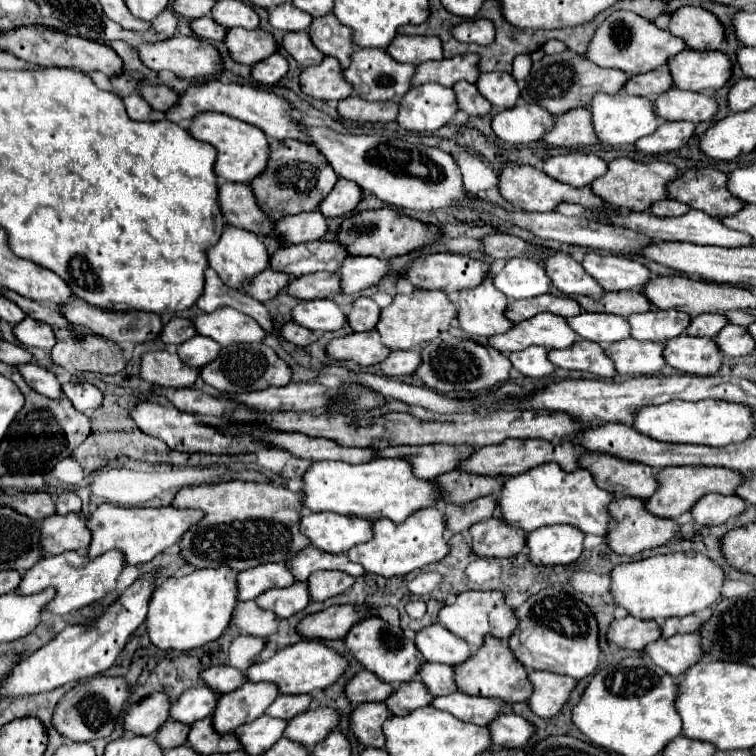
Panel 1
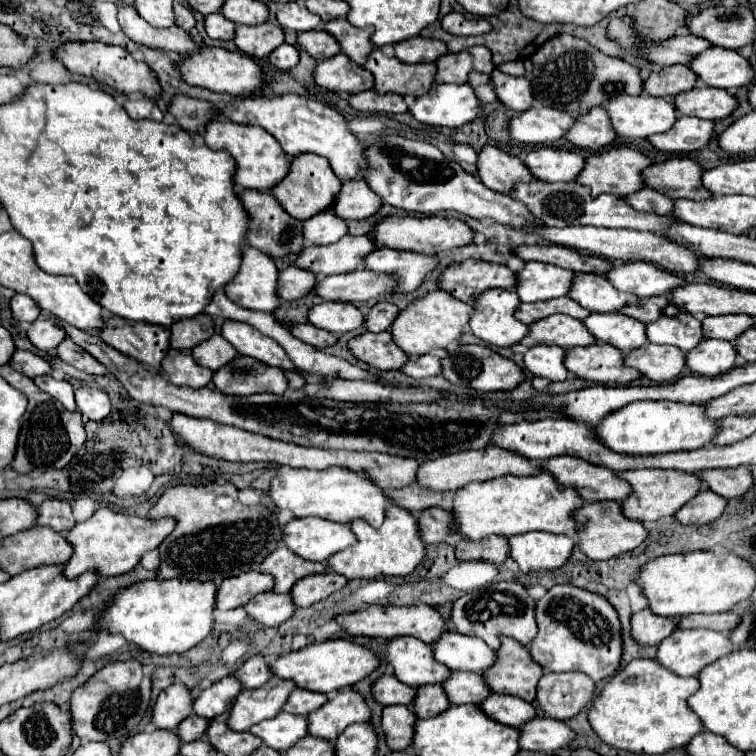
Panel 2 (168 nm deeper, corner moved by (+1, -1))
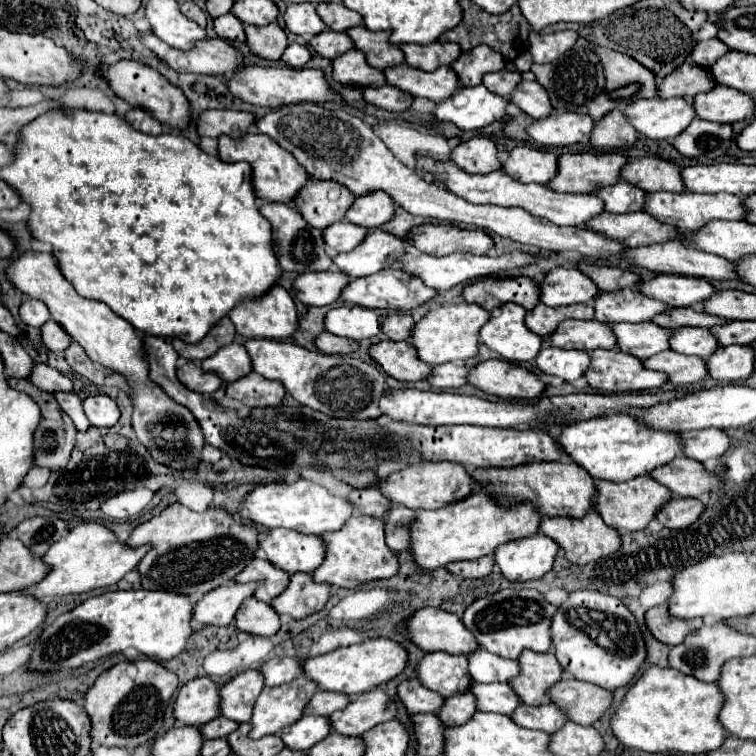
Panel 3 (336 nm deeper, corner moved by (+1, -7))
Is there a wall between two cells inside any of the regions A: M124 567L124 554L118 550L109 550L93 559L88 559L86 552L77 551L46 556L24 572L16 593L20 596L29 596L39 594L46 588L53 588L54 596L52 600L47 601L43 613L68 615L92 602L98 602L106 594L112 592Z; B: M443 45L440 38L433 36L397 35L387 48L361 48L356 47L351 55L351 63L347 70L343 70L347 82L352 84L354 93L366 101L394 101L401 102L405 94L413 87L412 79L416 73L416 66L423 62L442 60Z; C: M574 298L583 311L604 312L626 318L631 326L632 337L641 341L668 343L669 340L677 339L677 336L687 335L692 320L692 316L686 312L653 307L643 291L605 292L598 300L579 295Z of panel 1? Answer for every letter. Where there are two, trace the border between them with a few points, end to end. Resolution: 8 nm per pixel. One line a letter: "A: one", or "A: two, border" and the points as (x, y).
A: one
B: two, border (385, 48), (398, 61), (411, 63), (415, 66)
C: two, border (653, 308), (637, 314), (631, 314), (627, 319)

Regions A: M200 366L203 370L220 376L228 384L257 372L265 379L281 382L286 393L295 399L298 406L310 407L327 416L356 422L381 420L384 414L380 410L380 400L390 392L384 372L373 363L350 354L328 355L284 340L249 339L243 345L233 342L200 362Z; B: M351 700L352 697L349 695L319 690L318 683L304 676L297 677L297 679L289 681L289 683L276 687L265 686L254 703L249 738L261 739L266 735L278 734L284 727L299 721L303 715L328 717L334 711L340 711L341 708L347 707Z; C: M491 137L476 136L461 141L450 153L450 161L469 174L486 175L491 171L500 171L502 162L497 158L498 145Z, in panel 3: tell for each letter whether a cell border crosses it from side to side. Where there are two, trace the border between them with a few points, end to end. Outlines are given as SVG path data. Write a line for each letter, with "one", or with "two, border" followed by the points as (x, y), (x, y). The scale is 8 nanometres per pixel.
A: two, border (244, 344), (249, 358), (254, 371)
B: two, border (318, 689), (303, 708), (304, 714)
C: one

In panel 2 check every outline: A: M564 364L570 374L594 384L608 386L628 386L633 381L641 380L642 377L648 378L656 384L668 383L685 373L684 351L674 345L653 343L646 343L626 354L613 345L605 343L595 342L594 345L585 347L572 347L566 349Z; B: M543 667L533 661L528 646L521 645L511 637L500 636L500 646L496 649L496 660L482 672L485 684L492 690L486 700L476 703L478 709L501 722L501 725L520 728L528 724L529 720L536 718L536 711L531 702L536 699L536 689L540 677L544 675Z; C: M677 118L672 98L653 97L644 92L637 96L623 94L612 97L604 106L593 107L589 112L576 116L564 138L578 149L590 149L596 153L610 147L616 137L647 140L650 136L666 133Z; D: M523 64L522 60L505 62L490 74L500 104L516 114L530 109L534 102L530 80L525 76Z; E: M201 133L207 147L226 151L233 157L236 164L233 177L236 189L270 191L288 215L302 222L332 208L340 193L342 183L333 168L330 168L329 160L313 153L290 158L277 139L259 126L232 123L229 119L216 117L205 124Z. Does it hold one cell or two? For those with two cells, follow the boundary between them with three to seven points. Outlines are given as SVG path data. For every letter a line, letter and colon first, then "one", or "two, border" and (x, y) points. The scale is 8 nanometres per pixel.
A: two, border (624, 354), (622, 362), (626, 366), (635, 368), (643, 376)
B: two, border (492, 692), (513, 694), (530, 703)
C: two, border (604, 106), (609, 124), (616, 136)
D: two, border (498, 67), (507, 74), (524, 76)
E: two, border (290, 158), (286, 173), (270, 190)

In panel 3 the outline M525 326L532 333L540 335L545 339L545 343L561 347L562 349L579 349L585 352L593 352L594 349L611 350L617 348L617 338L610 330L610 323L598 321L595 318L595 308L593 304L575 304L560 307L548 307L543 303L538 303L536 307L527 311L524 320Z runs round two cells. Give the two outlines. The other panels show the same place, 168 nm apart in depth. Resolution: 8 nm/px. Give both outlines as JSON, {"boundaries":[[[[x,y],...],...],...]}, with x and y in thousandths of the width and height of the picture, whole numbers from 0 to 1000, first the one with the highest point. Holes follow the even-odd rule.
{"boundaries":[[[[714,399],[709,406],[697,411],[693,429],[704,440],[722,448],[722,446],[728,446],[737,437],[737,431],[743,425],[757,422],[787,422],[787,407],[784,407],[784,402],[725,406]]],[[[747,423],[737,431],[737,437],[722,446],[721,454],[743,462],[766,462],[784,466],[786,462],[808,463],[816,460],[816,447],[807,437],[807,427],[780,423]]]]}

